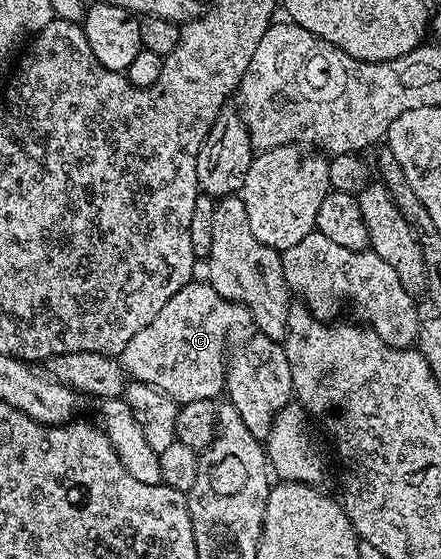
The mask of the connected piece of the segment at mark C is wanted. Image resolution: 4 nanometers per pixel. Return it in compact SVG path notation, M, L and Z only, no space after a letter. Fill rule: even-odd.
M191 280L185 285L160 311L156 319L148 323L148 327L140 327L128 347L120 354L120 364L127 374L135 378L135 382L143 385L150 385L158 389L165 397L177 401L179 405L192 403L193 401L214 401L217 393L221 394L226 387L226 362L228 360L228 344L226 336L230 333L233 325L238 325L244 318L244 310L235 301L225 301L216 290L205 280Z

